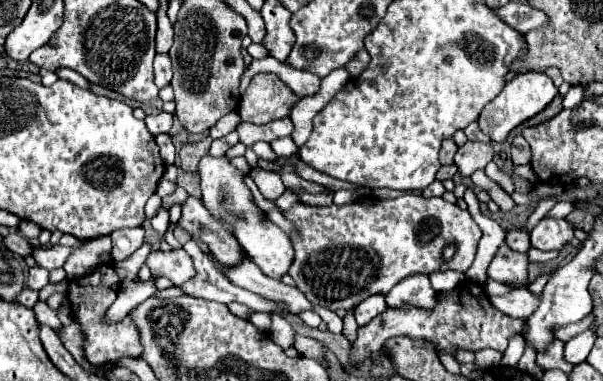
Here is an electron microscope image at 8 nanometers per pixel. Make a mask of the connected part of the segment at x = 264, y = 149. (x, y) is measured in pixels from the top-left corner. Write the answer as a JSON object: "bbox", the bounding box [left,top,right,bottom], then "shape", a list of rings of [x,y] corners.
{"bbox":[254,141,278,163],"shape":[[[264,141],[254,143],[254,153],[256,153],[260,159],[266,159],[266,161],[270,161],[270,163],[274,163],[274,161],[278,159],[276,153],[272,151],[272,147],[270,147],[268,143],[264,143]]]}

